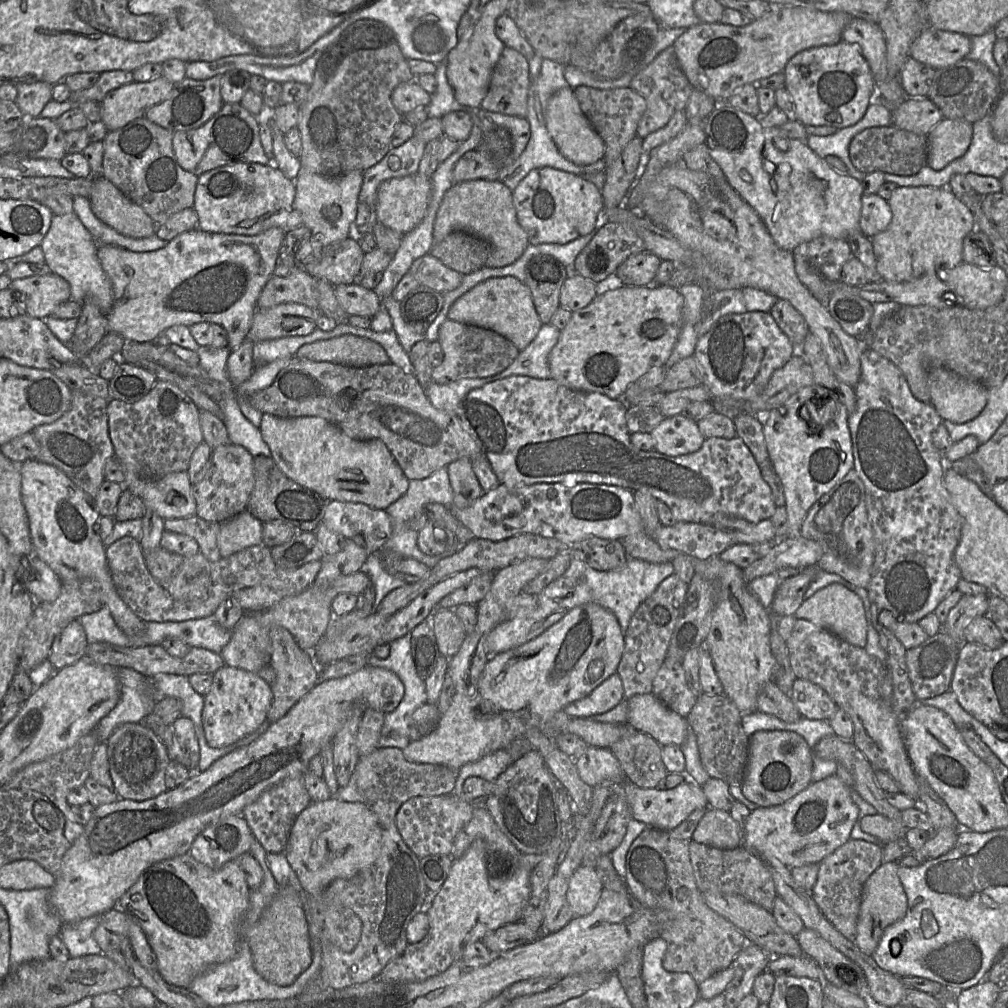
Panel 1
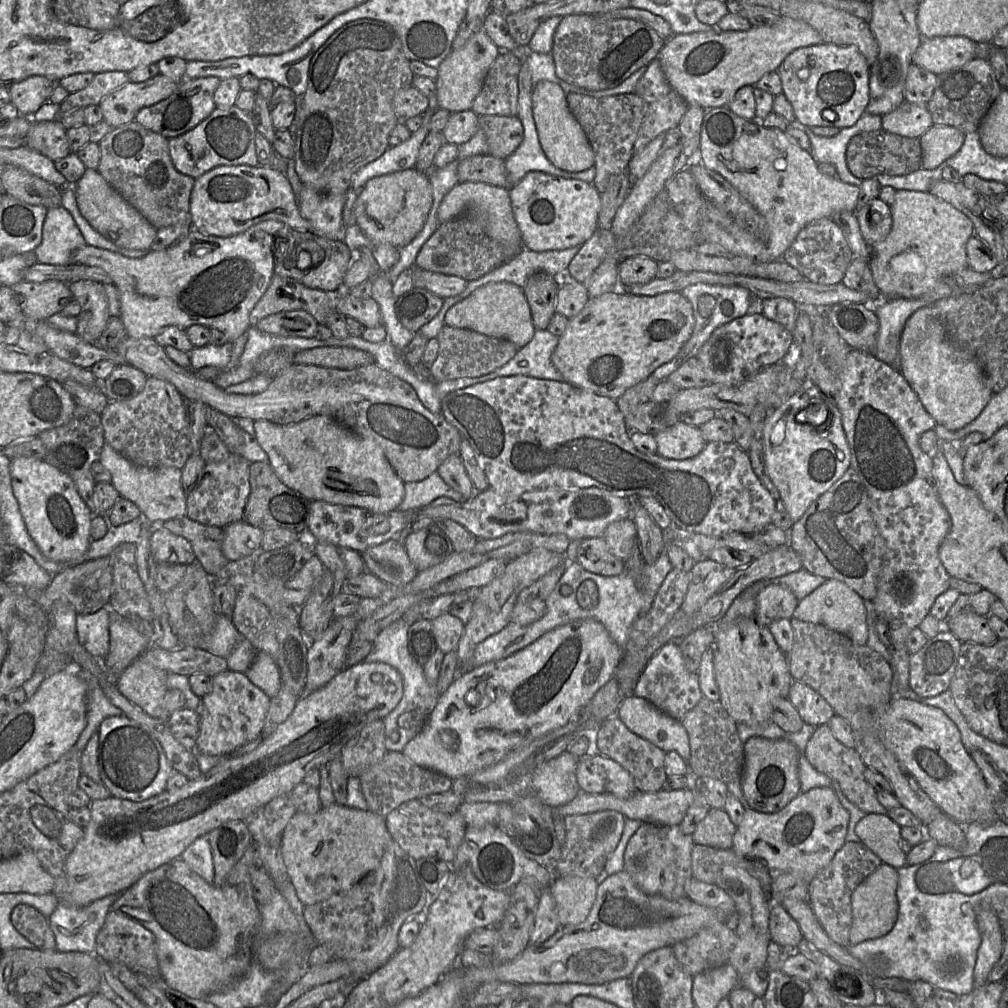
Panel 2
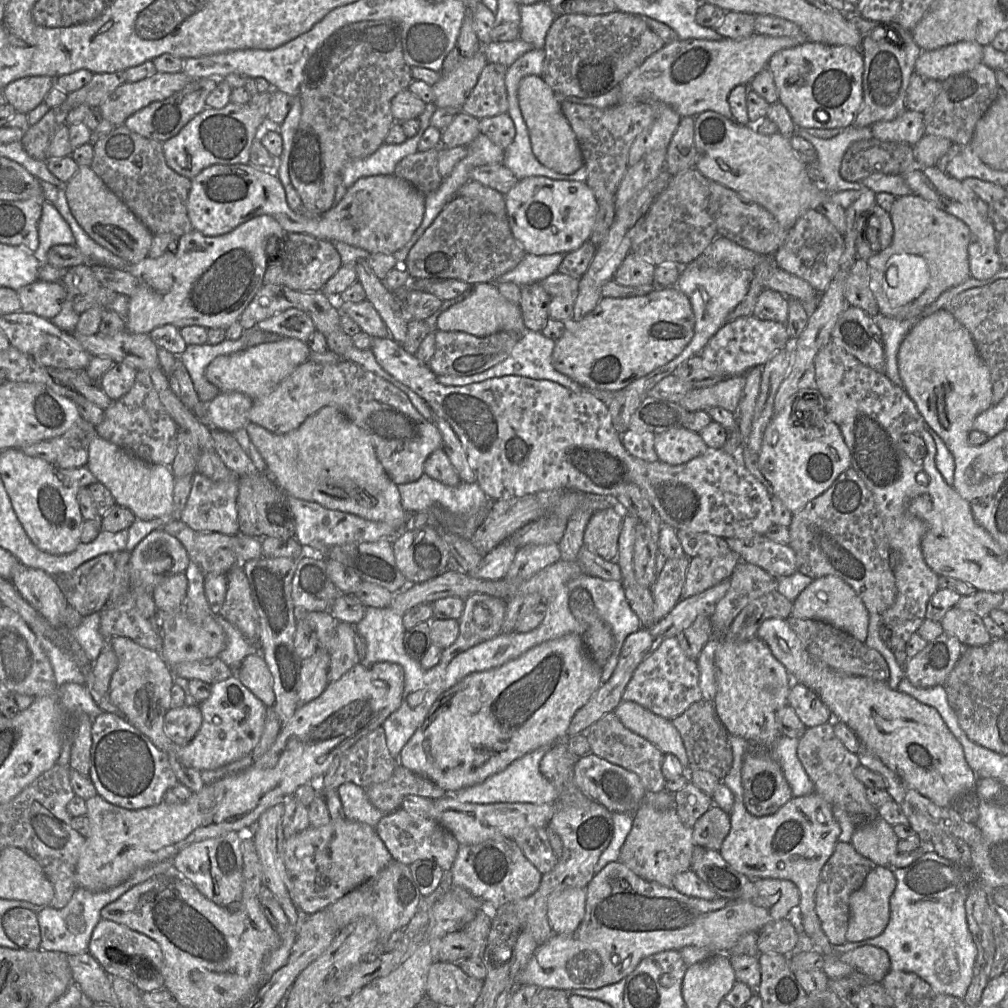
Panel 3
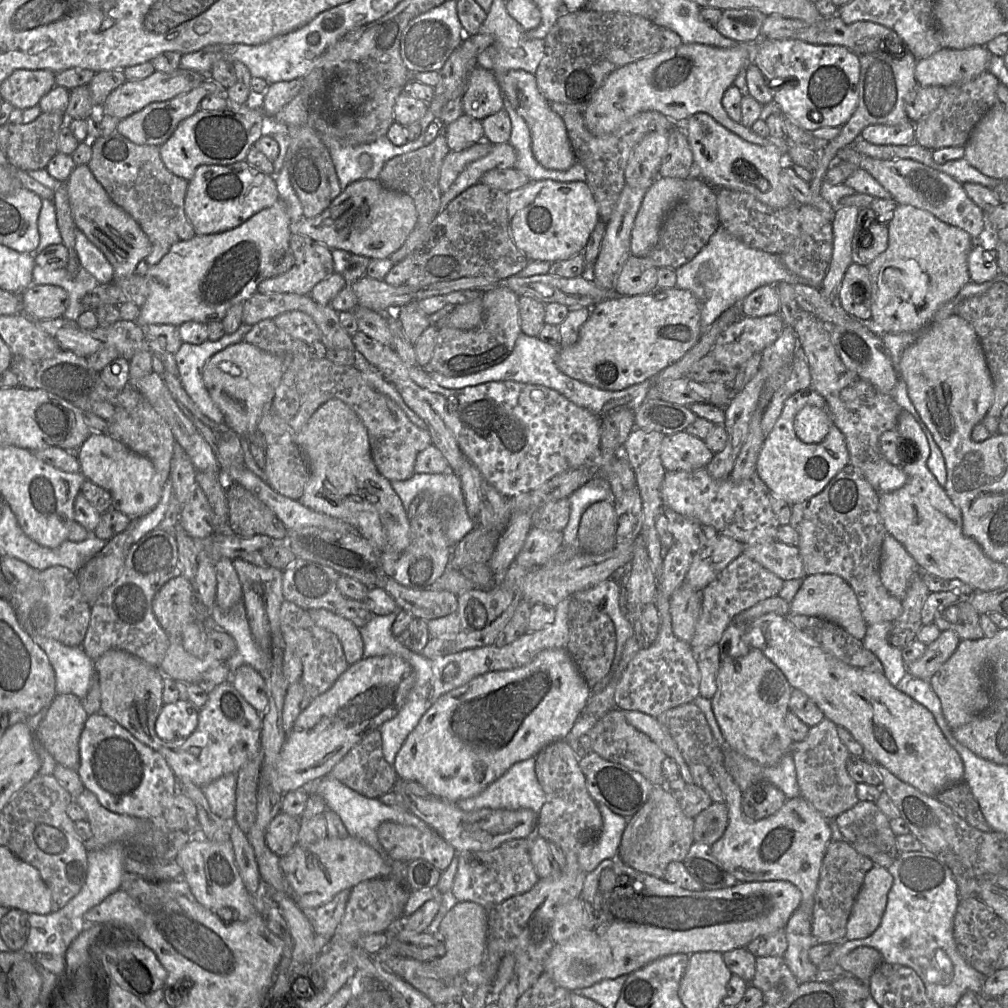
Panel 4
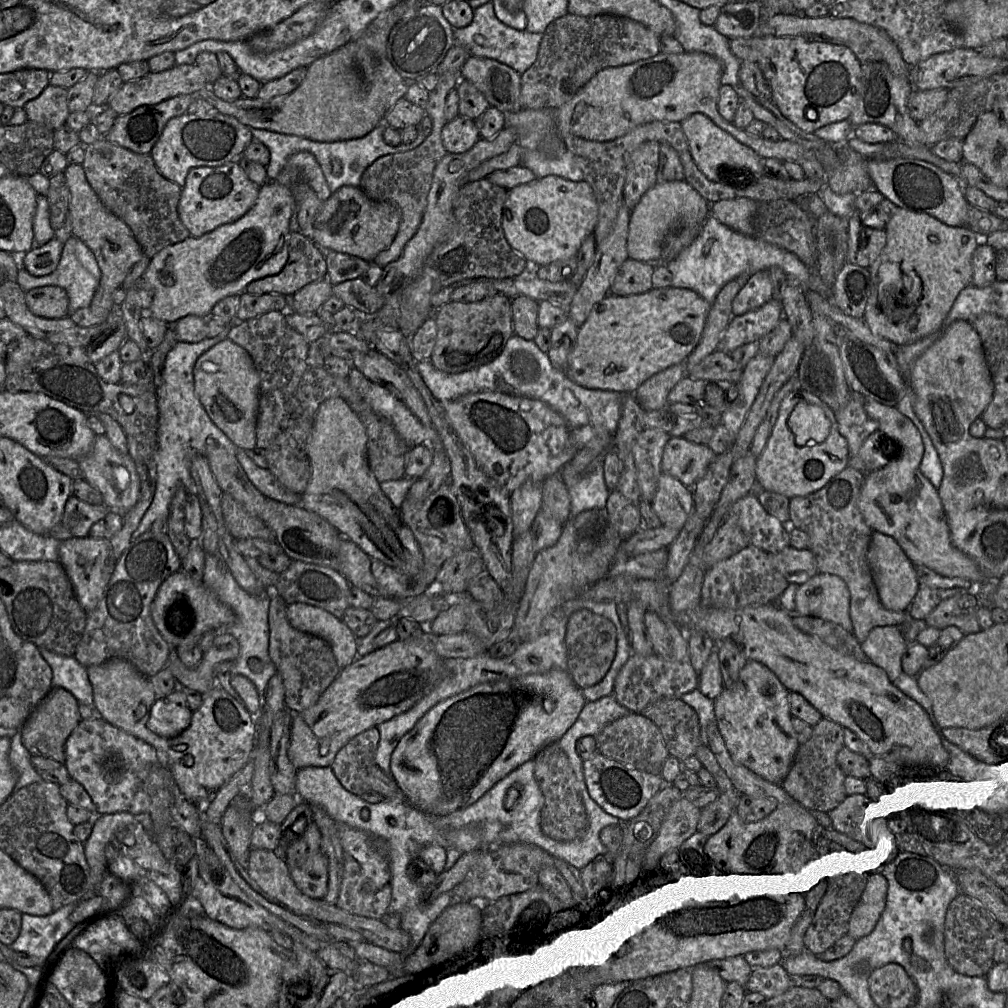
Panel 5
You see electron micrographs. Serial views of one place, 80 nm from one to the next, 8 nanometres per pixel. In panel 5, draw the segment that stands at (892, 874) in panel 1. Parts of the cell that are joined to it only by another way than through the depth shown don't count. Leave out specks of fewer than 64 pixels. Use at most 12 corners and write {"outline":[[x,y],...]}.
{"outline":[[868,869],[848,923],[856,941],[875,928],[886,904],[887,880]]}

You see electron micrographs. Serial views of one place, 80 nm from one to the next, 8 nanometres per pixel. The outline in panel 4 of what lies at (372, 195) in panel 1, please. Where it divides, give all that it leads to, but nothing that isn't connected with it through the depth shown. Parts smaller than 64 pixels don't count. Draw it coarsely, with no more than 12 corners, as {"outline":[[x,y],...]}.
{"outline":[[428,109],[419,137],[402,146],[385,135],[329,150],[342,190],[378,179],[387,161],[423,147],[434,120]]}

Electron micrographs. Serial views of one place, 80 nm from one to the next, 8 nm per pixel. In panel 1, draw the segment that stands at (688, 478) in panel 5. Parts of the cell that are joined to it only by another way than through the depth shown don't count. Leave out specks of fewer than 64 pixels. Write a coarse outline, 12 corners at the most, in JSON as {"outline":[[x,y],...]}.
{"outline":[[682,413],[665,417],[650,434],[654,450],[693,453],[705,439]]}

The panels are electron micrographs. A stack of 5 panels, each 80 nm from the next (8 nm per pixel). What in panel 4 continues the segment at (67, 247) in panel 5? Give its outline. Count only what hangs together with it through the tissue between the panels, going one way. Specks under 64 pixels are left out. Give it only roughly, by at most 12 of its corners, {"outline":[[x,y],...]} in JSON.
{"outline":[[35,265],[32,284],[65,289],[63,317],[76,321],[84,311],[82,298],[99,282],[83,267],[47,271]]}

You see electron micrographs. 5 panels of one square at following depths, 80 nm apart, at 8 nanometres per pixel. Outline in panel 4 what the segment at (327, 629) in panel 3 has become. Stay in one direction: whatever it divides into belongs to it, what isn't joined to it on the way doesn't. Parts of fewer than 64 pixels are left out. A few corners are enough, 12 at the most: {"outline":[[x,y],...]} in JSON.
{"outline":[[284,600],[280,633],[311,699],[349,667],[338,637]]}

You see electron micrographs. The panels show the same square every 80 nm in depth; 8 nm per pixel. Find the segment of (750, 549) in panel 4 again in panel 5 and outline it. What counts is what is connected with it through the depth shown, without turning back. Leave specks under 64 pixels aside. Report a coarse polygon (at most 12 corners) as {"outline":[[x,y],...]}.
{"outline":[[789,545],[768,554],[789,583],[819,573],[814,554]]}

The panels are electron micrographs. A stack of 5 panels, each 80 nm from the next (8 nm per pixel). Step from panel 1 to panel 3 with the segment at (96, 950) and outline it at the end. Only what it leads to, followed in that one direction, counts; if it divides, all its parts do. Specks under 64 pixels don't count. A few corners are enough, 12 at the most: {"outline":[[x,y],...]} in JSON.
{"outline":[[171,861],[138,869],[108,890],[78,887],[61,909],[36,913],[39,950],[88,952],[101,909],[155,875]]}

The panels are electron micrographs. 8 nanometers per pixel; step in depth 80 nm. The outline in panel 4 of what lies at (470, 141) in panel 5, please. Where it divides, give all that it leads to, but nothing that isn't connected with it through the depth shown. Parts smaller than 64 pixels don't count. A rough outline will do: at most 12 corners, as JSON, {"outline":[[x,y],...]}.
{"outline":[[463,113],[444,127],[450,151],[485,139],[480,120]]}

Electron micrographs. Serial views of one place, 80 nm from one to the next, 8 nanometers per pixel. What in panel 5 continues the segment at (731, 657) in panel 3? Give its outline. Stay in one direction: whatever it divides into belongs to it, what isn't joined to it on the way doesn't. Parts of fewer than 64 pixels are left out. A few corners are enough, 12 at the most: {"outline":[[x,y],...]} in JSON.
{"outline":[[747,660],[714,700],[731,759],[781,784],[799,747],[789,691]]}

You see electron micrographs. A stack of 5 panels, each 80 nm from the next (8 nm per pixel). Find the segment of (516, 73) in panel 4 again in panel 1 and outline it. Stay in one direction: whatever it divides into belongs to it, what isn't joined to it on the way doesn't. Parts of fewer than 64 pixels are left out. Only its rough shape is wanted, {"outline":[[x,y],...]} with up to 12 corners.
{"outline":[[573,88],[552,95],[546,126],[564,158],[603,159],[605,143]]}

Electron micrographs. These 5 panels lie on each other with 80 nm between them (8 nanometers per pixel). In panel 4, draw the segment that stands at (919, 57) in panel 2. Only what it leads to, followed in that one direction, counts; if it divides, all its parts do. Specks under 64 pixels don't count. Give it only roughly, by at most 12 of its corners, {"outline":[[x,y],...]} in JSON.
{"outline":[[986,46],[944,48],[917,61],[921,86],[949,87],[987,71]]}

